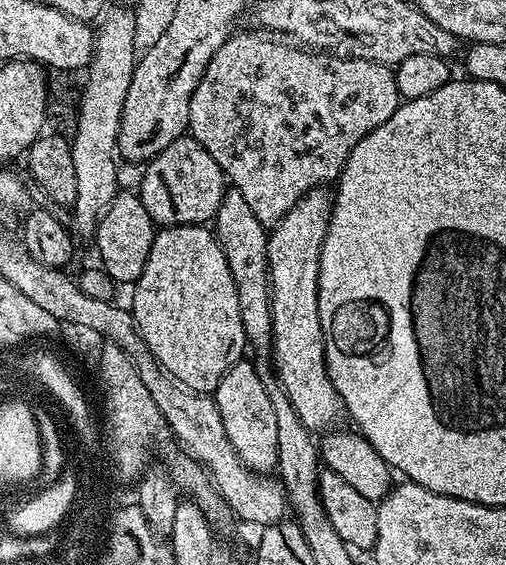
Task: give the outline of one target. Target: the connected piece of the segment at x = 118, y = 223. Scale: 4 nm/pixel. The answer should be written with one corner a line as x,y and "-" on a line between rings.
118,192
116,199
107,207
97,224
95,242
97,253
101,256
100,268
118,286
132,286
143,275
143,267
147,267
147,255
151,255
151,243
155,232
155,223
143,207
140,196
136,192

